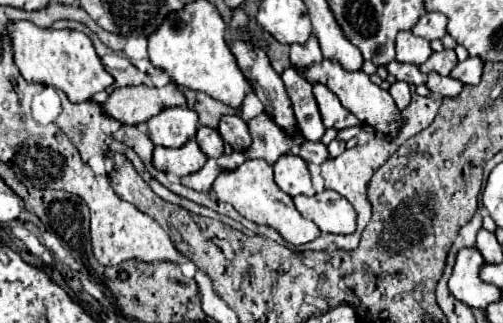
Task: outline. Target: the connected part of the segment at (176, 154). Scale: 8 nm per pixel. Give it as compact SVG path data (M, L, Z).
M195 140L183 144L181 148L157 148L153 150L153 166L165 174L185 176L197 172L205 164L207 156L199 150Z

